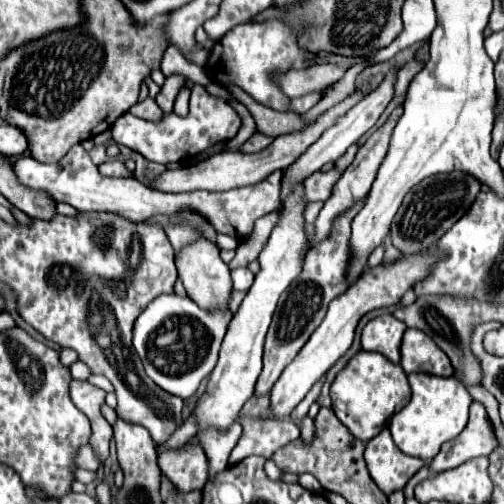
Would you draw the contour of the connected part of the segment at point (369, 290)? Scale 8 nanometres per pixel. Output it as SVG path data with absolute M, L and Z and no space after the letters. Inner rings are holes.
M430 249L414 253L414 255L406 255L406 257L402 257L400 261L396 261L392 265L378 265L374 269L366 269L360 275L360 281L350 285L340 297L336 297L330 303L324 321L312 333L308 343L300 349L298 357L282 371L282 375L274 383L274 387L270 391L270 409L268 409L272 419L278 419L278 421L288 421L290 419L292 411L304 399L304 395L310 391L310 387L350 349L350 345L354 341L356 325L362 319L362 315L366 315L372 309L398 305L400 297L416 281L420 281L420 277L424 277L424 273L428 273L428 265L432 265L432 261L424 261L424 253L428 253L428 251Z

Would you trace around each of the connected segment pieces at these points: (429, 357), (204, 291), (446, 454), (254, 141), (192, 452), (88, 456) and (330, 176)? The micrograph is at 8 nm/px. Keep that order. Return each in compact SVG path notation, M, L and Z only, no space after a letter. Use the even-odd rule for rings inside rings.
M406 329L402 341L402 369L406 373L430 373L450 377L454 373L448 355L444 355L438 345L424 335L420 329Z
M200 237L190 245L184 245L178 255L176 255L176 267L178 267L178 277L184 283L184 289L188 297L192 297L200 307L228 307L230 293L232 293L232 279L230 279L230 269L228 265L220 259L220 251L214 243L208 239Z
M474 401L470 405L470 421L464 427L464 431L454 441L448 441L448 445L440 449L440 453L432 459L428 467L432 473L448 471L474 457L490 455L492 449L496 449L496 435L492 423L484 405Z
M254 133L246 143L244 143L244 153L258 153L262 149L266 149L270 143L274 141L274 137L268 137L264 133Z
M187 443L180 449L170 449L166 453L160 453L158 465L182 493L190 493L196 487L202 489L206 485L208 461L199 444Z
M82 445L82 447L78 449L78 453L76 453L76 457L74 457L74 463L76 463L78 467L90 469L90 471L96 471L96 469L100 467L100 461L96 459L96 455L94 455L94 451L92 451L90 445Z
M336 169L314 173L312 177L308 177L308 181L304 181L304 197L308 201L326 201L328 193L332 193L332 185L340 179L340 175L342 173L338 173Z

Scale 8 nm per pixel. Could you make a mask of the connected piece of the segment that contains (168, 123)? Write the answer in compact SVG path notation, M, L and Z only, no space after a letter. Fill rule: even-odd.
M194 85L190 97L190 111L186 117L180 117L176 113L164 113L162 119L158 121L146 121L130 113L124 113L112 125L112 139L120 145L130 147L132 151L138 151L148 161L166 165L182 161L188 155L194 157L220 139L232 139L232 135L236 135L238 129L240 129L238 113L230 105L226 105L223 99L210 95L200 85Z

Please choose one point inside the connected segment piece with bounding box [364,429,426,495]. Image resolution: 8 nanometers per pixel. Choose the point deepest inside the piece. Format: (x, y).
(390, 468)

